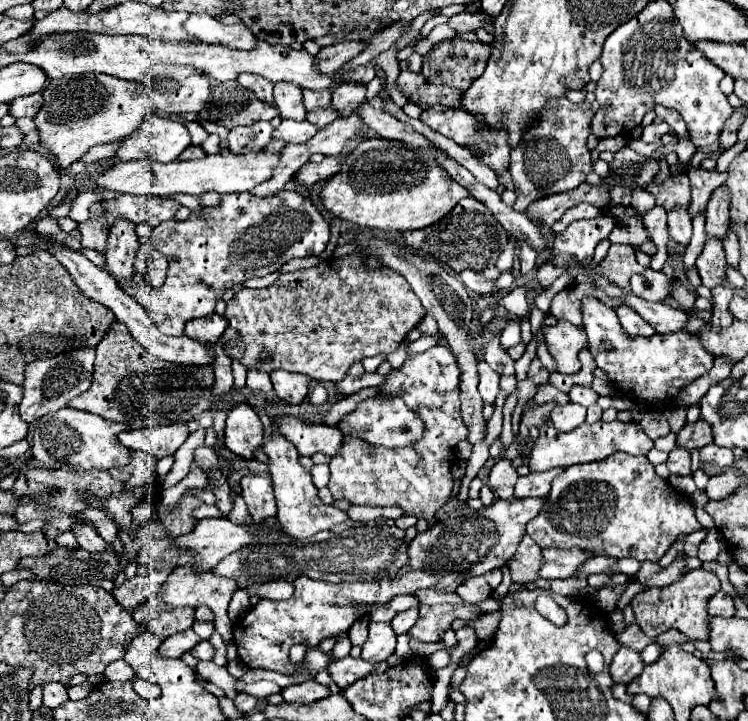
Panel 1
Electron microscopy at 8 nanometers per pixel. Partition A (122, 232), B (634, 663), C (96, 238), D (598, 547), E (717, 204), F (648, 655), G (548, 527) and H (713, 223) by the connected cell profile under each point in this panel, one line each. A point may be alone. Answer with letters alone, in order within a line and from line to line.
A
B
C
D G
E H
F

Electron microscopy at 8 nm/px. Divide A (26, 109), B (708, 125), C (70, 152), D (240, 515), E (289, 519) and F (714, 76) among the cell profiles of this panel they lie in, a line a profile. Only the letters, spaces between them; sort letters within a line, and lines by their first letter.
A
B F
C
D
E

